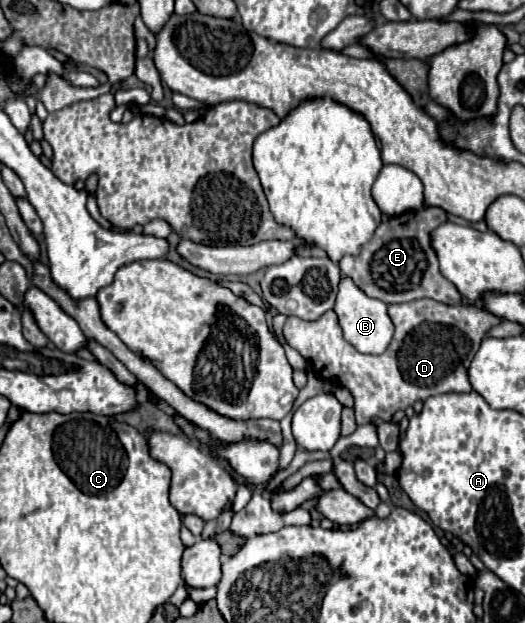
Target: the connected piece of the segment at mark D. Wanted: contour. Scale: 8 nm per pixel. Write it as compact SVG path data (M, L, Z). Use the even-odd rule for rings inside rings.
M433 299L389 305L389 317L395 323L395 335L381 355L359 353L347 343L335 311L323 313L317 321L287 317L283 329L287 343L313 365L317 377L339 383L353 393L359 425L369 423L373 417L391 421L399 409L405 409L419 399L425 401L427 397L441 393L469 393L471 383L467 369L489 329L503 323L503 319L473 303L449 307Z

